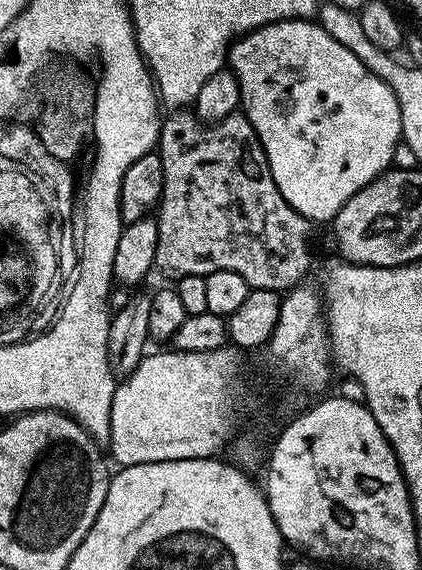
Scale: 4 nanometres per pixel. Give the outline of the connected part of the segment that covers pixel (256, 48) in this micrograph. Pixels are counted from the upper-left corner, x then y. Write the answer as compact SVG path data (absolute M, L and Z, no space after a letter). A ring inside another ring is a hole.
M312 19L265 24L233 41L227 53L227 64L237 76L243 115L255 126L279 194L310 222L332 221L363 186L389 171L397 144L399 148L402 143L397 96L387 82L367 70L347 46L335 42L320 24Z

